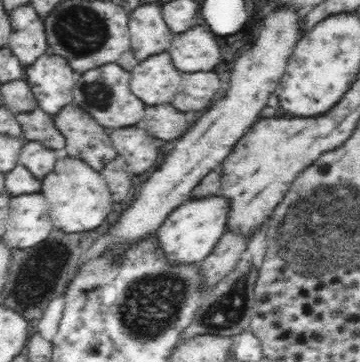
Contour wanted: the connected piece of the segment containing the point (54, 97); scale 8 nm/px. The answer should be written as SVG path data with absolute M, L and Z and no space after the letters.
M48 52L26 67L24 74L38 107L52 116L72 103L72 89L77 78L77 74L69 67L68 60Z

